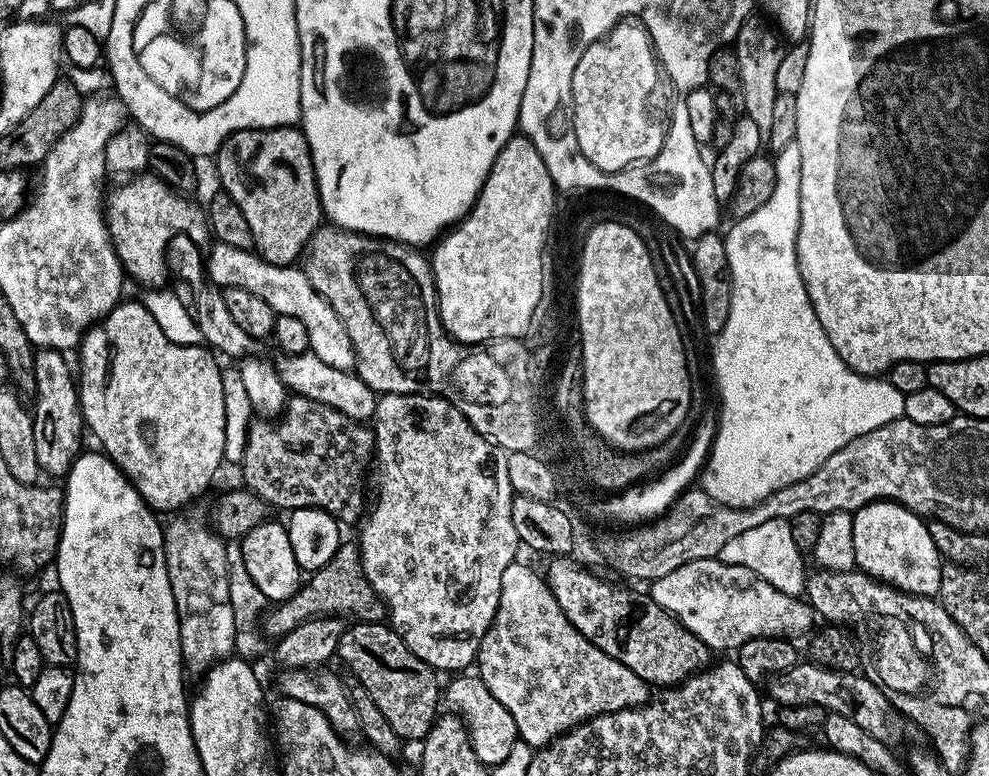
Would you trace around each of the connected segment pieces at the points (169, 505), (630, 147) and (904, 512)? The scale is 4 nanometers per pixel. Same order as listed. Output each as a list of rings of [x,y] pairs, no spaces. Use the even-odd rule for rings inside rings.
[[[132,300],[123,302],[110,309],[103,320],[96,321],[80,342],[80,372],[78,368],[78,391],[80,394],[80,409],[84,415],[84,422],[89,433],[96,435],[96,440],[104,455],[109,456],[118,467],[124,471],[128,481],[138,490],[138,494],[157,513],[175,513],[183,504],[196,500],[212,484],[220,464],[225,463],[224,447],[226,446],[226,401],[222,398],[222,364],[217,357],[203,343],[180,345],[171,341],[163,333],[162,326],[152,316],[150,310],[142,302],[136,304]]]
[[[616,24],[615,27],[610,29],[606,36],[591,43],[590,46],[586,48],[586,52],[582,54],[582,57],[578,60],[578,65],[574,68],[574,75],[571,78],[574,132],[577,135],[578,146],[579,149],[582,150],[582,154],[590,159],[590,162],[604,173],[625,171],[638,163],[650,162],[661,152],[661,147],[664,145],[665,129],[663,127],[659,128],[656,124],[652,124],[648,116],[648,100],[656,86],[657,76],[659,78],[660,72],[658,69],[658,61],[655,56],[655,49],[652,47],[652,44],[647,42],[643,32],[640,32],[637,28],[628,27],[627,25],[621,27],[619,24]]]
[[[877,500],[853,513],[857,569],[910,596],[940,595],[942,554],[930,538],[927,523],[915,512],[891,500]]]

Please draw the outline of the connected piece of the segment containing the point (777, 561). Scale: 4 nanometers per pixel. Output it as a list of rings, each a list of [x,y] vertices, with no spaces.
[[[771,520],[762,522],[762,526],[753,526],[738,538],[726,542],[722,546],[719,560],[734,566],[746,566],[758,577],[765,579],[770,586],[781,591],[782,594],[803,597],[806,592],[806,567],[804,568],[805,557],[798,546],[794,544],[791,526],[787,520]]]

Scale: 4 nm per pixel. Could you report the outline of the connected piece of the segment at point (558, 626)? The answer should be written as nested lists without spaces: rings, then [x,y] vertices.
[[[513,562],[502,573],[502,590],[498,598],[498,610],[488,633],[480,643],[478,675],[482,683],[510,710],[514,718],[516,735],[533,750],[545,748],[572,728],[585,724],[595,716],[607,712],[621,712],[627,708],[639,708],[650,699],[650,686],[630,666],[622,666],[618,658],[610,658],[594,642],[587,640],[577,630],[570,618],[562,614],[554,594],[548,588],[547,579],[540,576],[528,564]]]

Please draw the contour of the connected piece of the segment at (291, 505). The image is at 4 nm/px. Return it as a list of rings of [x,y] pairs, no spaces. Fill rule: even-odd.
[[[293,395],[275,422],[256,418],[248,427],[243,487],[273,509],[321,508],[341,525],[355,525],[366,512],[364,475],[368,468],[370,472],[375,451],[376,434],[367,423]]]

